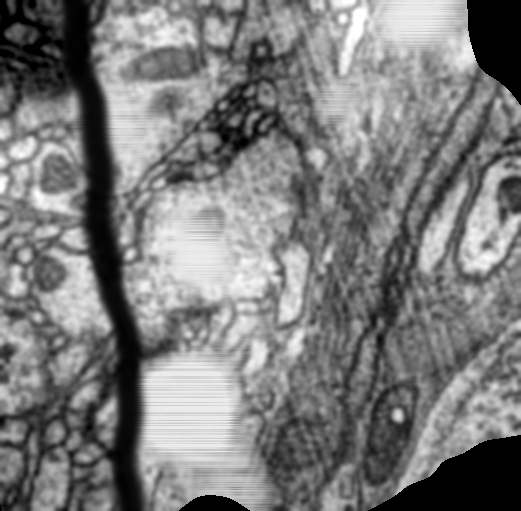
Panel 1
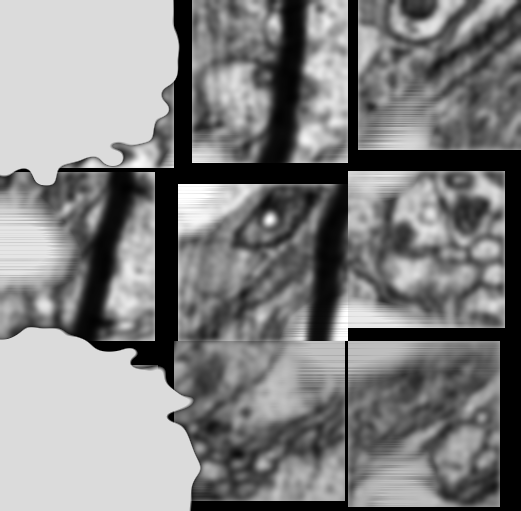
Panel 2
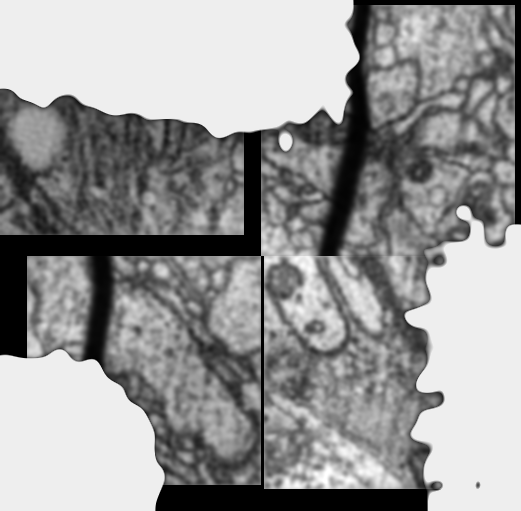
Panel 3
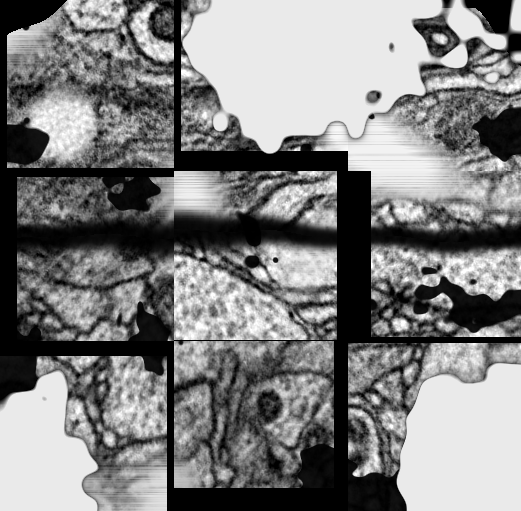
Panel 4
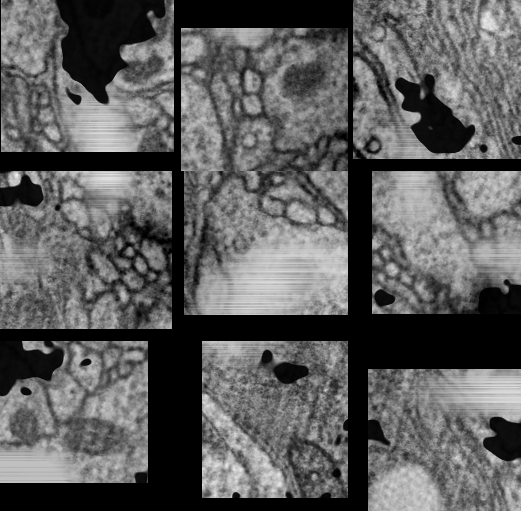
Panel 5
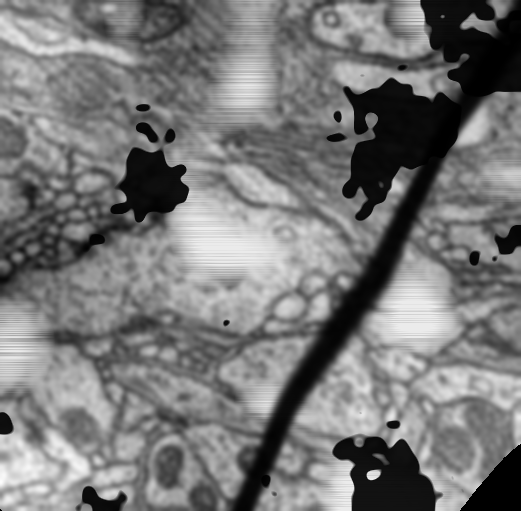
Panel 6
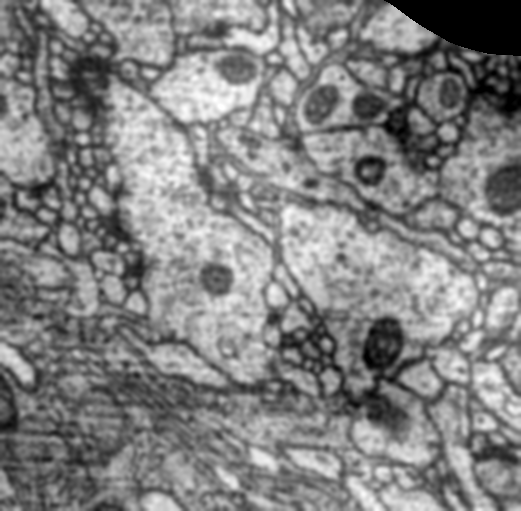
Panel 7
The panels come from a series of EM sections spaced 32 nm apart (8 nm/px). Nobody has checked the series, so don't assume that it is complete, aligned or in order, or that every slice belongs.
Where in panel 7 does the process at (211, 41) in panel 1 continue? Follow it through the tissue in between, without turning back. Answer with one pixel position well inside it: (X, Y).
(419, 376)

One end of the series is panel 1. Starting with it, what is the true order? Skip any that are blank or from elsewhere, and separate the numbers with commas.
1, 2, 3, 4, 5, 6, 7

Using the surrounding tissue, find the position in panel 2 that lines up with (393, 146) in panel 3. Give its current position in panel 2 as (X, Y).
(370, 250)

